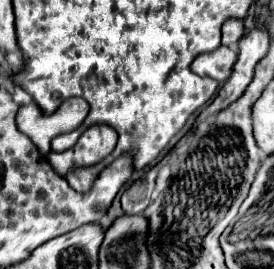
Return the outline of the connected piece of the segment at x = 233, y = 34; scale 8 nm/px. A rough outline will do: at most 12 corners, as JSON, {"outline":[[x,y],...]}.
{"outline":[[226,20],[222,44],[236,44],[242,36],[242,20]]}

